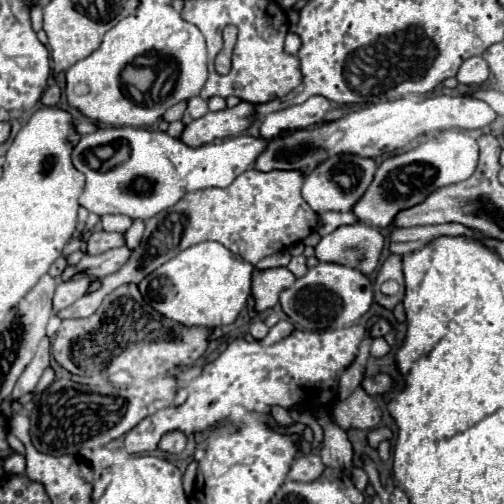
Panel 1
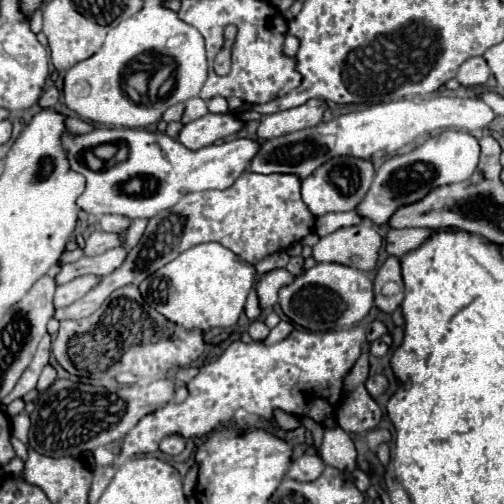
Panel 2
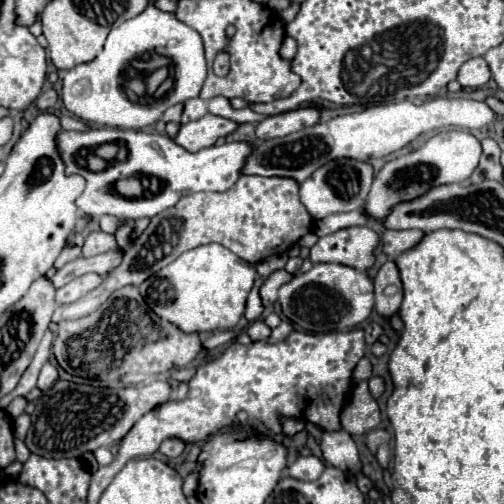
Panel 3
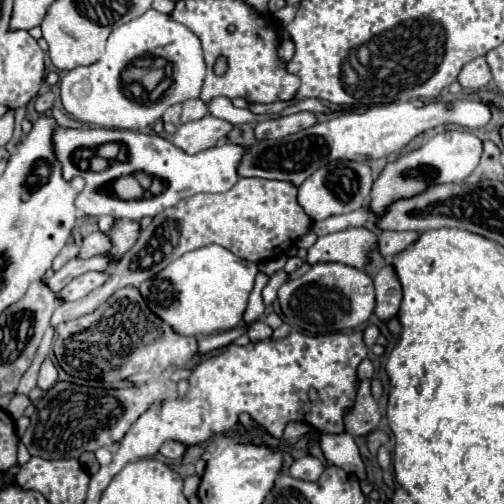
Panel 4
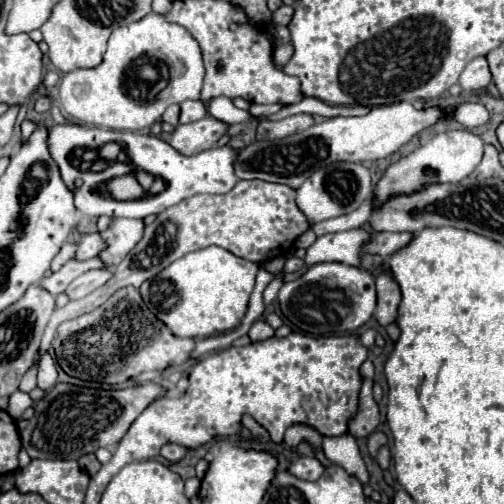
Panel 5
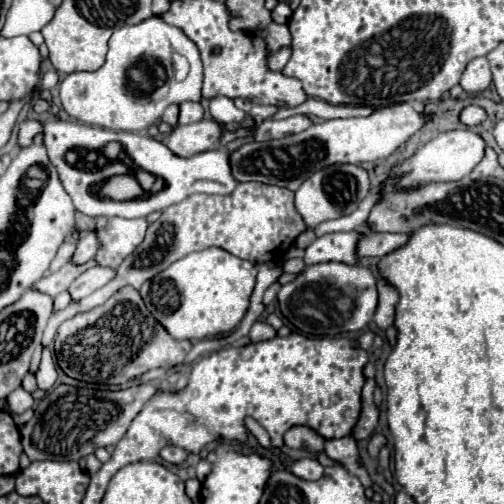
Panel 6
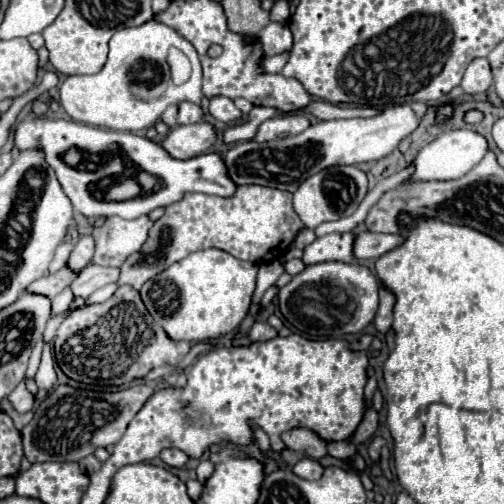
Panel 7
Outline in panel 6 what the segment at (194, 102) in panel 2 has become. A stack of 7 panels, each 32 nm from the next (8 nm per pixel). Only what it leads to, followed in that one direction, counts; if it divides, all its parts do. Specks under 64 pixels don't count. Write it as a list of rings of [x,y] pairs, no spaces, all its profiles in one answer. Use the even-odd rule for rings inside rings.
[[[182,102],[178,124],[192,124],[192,122],[198,122],[202,116],[204,116],[204,110],[198,102]]]

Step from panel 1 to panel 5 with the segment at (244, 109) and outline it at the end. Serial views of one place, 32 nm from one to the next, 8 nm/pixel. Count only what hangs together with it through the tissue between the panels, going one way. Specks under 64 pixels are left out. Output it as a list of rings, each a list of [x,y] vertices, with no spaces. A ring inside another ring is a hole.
[[[208,116],[208,118],[202,118],[198,122],[180,124],[170,134],[168,144],[172,144],[172,148],[176,148],[176,152],[180,152],[184,156],[192,156],[196,152],[216,148],[218,140],[224,134],[226,134],[226,124]]]

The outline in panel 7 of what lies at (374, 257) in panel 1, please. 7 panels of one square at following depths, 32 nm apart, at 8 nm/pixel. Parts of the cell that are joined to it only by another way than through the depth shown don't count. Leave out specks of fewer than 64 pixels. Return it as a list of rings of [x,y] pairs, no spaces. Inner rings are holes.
[[[354,232],[346,234],[326,234],[322,238],[316,238],[310,246],[304,248],[302,262],[306,266],[318,264],[318,262],[328,262],[328,260],[338,260],[338,262],[352,262],[352,240]]]

